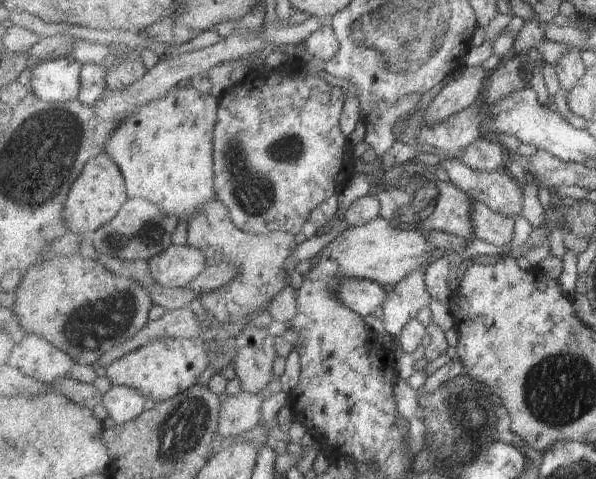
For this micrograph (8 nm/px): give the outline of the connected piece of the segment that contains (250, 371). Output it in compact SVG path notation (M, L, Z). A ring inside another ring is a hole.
M245 327L235 338L237 355L235 356L235 367L242 390L250 393L261 394L267 388L276 386L273 375L273 364L277 360L276 340L267 331L267 327Z

